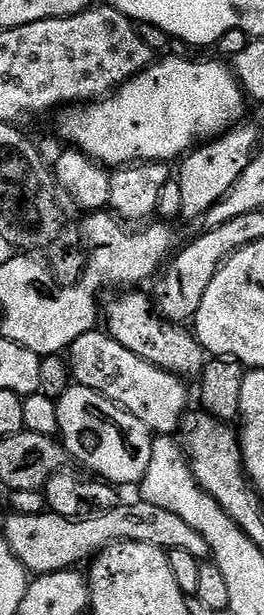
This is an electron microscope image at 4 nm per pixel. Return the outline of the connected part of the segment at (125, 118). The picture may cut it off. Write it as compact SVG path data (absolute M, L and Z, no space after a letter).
M166 58L155 61L147 70L119 86L113 94L89 105L77 105L63 111L57 133L63 143L83 150L107 168L133 166L140 162L173 163L190 153L203 140L221 136L247 117L248 99L234 71L222 62L189 62L186 58Z

